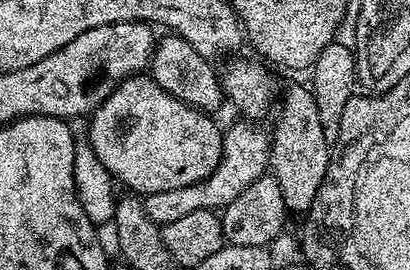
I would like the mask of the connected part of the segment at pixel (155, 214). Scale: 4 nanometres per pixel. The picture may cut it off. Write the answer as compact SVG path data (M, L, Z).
M239 122L231 129L223 132L223 153L219 159L219 165L201 182L193 186L181 186L177 190L157 190L148 192L142 197L145 206L145 214L157 225L177 222L184 214L193 214L193 210L209 210L210 212L222 210L227 207L249 182L257 182L269 168L271 159L271 142L268 133L254 128L254 123Z

